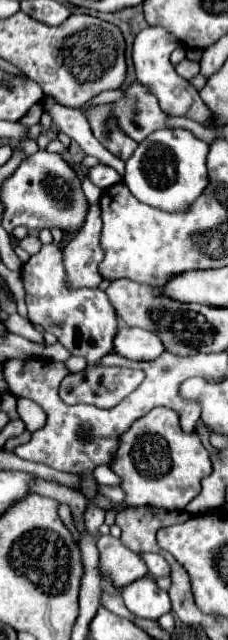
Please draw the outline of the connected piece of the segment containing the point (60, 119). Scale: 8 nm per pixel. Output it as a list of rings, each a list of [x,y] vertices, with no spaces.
[[[50,96],[44,98],[44,110],[48,110],[52,114],[52,122],[60,128],[60,132],[68,134],[72,140],[76,140],[80,144],[80,148],[88,154],[88,156],[96,156],[100,158],[102,164],[110,164],[112,168],[118,168],[118,172],[124,174],[122,162],[120,158],[116,158],[114,154],[110,154],[90,132],[88,120],[86,116],[78,110],[78,108],[66,108],[60,106],[56,100],[52,100]]]

